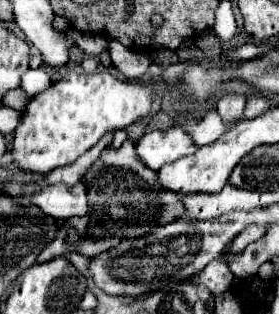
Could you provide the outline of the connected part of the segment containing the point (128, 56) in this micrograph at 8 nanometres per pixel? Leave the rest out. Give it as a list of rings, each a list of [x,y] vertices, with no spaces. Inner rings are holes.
[[[107,37],[107,43],[109,43],[109,53],[111,53],[111,59],[113,59],[113,65],[117,67],[119,73],[123,73],[129,81],[135,81],[135,79],[141,79],[147,71],[147,67],[151,65],[151,59],[121,45],[119,41],[115,39],[109,39]]]

